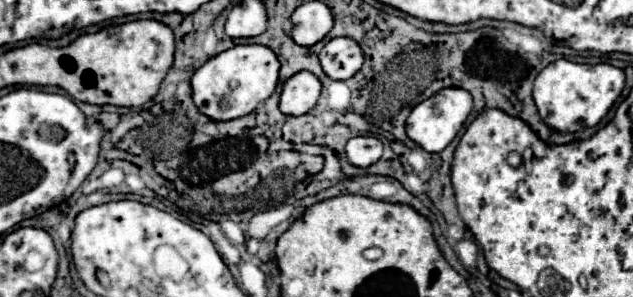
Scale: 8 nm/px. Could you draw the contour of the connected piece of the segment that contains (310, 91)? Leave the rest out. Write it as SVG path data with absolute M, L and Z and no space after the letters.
M297 72L295 76L291 76L281 92L281 100L279 100L279 110L285 116L301 116L307 114L321 92L321 82L309 74L309 72Z

